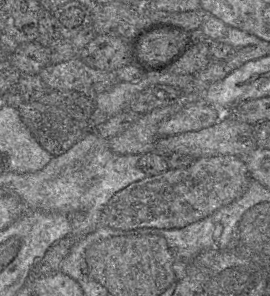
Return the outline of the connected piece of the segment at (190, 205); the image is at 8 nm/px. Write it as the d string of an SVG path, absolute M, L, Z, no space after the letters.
M210 156L196 159L189 167L167 170L132 183L116 193L102 212L102 223L116 230L142 228L177 229L202 220L239 199L251 176L242 158Z

